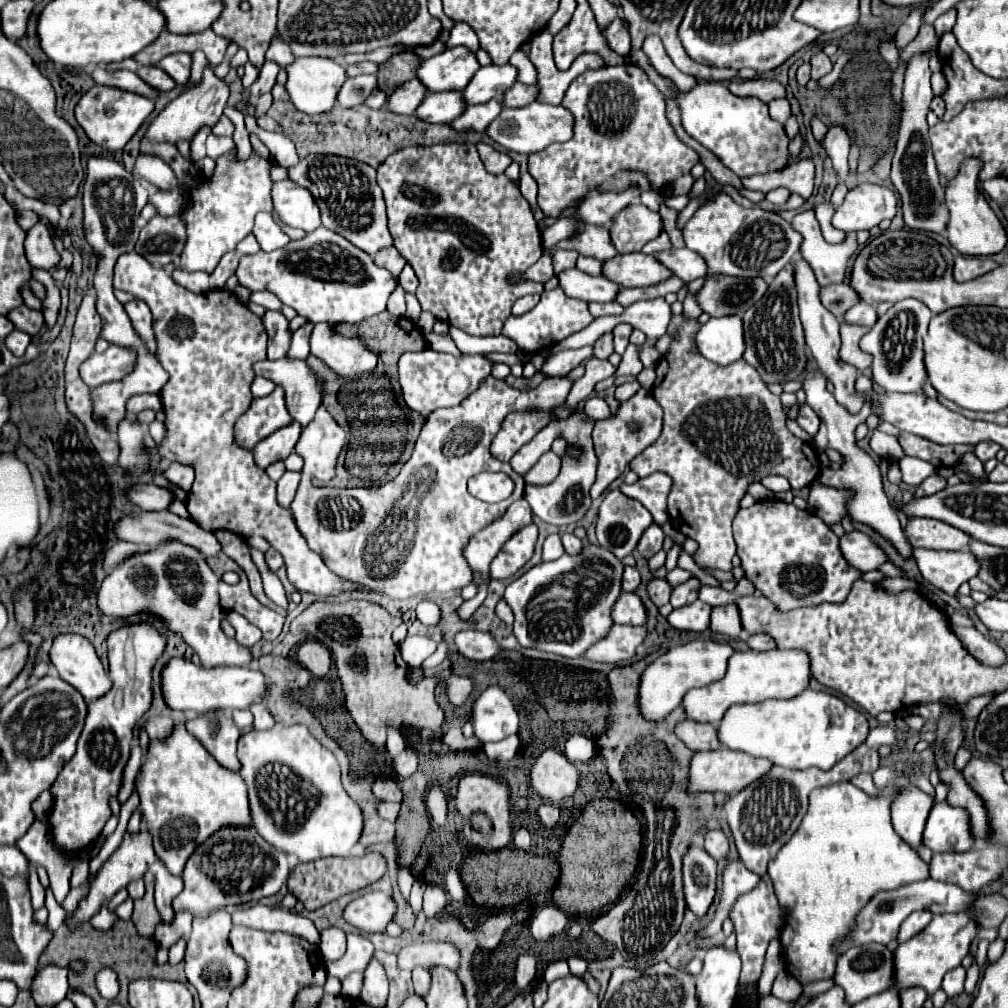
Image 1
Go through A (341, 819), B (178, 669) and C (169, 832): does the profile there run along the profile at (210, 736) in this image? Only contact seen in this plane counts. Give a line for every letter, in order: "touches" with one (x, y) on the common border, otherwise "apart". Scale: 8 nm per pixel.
A: touches (236, 754)
B: touches (211, 712)
C: touches (207, 749)

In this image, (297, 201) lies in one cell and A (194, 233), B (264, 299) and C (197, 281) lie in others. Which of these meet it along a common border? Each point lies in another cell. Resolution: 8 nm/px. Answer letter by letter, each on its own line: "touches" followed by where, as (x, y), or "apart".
A: touches (271, 196)
B: apart
C: apart

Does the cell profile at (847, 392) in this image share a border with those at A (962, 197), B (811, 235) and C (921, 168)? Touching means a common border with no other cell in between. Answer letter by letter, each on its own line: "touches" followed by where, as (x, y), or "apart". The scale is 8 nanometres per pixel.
A: apart
B: touches (811, 268)
C: apart

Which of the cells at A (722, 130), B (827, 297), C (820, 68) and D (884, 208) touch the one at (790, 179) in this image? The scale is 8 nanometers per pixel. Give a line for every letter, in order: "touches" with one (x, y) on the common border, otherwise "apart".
A: touches (767, 172)
B: apart
C: apart
D: apart

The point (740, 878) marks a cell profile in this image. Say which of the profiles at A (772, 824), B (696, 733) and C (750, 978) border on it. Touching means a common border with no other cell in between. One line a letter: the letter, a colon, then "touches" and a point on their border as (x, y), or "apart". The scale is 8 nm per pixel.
A: touches (749, 869)
B: apart
C: touches (742, 895)

